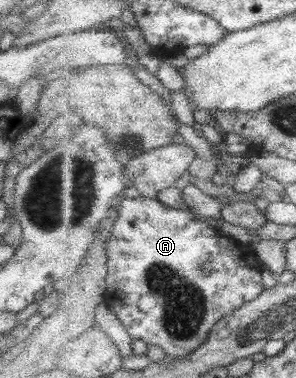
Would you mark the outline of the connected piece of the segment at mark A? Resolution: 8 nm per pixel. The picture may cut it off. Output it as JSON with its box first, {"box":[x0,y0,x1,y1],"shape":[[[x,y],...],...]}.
{"box":[104,195,265,359],"shape":[[[140,195],[137,198],[124,197],[121,203],[120,213],[118,219],[113,223],[112,231],[107,235],[109,270],[107,273],[107,291],[104,296],[134,340],[141,340],[146,344],[157,345],[162,348],[167,356],[184,359],[190,353],[198,350],[202,344],[206,343],[210,332],[212,332],[212,328],[214,328],[214,325],[218,321],[222,320],[222,317],[226,317],[233,311],[236,311],[236,309],[240,309],[246,302],[254,301],[265,290],[264,285],[262,285],[262,274],[264,271],[259,266],[255,252],[238,241],[225,236],[218,227],[208,227],[189,208],[186,210],[174,209],[167,207],[157,198],[152,199]]]}

